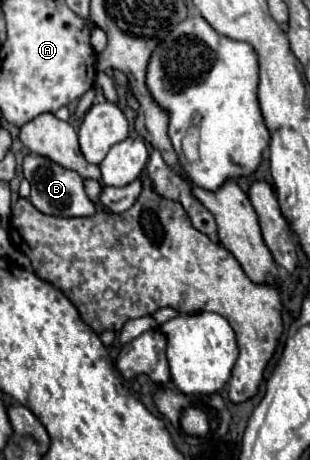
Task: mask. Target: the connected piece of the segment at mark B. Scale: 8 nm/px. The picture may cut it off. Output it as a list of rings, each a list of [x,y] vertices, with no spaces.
[[[29,154],[23,158],[23,174],[31,182],[29,200],[39,212],[51,214],[51,216],[67,216],[67,218],[69,216],[91,216],[95,212],[91,198],[85,194],[83,178],[77,172],[59,166],[57,162],[49,158]]]

